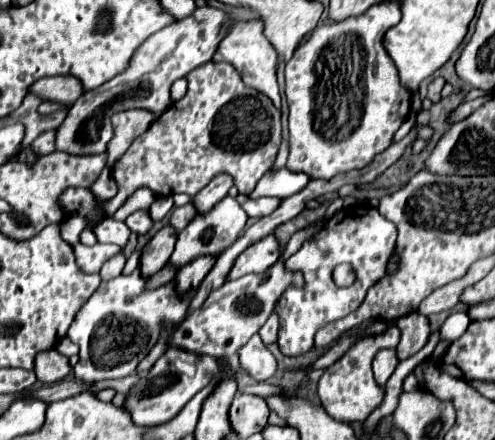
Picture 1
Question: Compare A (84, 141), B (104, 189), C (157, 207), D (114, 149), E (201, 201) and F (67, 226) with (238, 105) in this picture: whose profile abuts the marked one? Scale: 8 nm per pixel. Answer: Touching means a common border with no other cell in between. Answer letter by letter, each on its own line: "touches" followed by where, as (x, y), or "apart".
A: touches (197, 67)
B: touches (110, 198)
C: touches (163, 196)
D: touches (135, 138)
E: touches (213, 177)
F: touches (76, 214)

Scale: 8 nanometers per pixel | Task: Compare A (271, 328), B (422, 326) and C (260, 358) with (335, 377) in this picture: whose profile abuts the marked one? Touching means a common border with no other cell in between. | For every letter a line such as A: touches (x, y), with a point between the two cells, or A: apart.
A: apart
B: touches (400, 334)
C: apart

